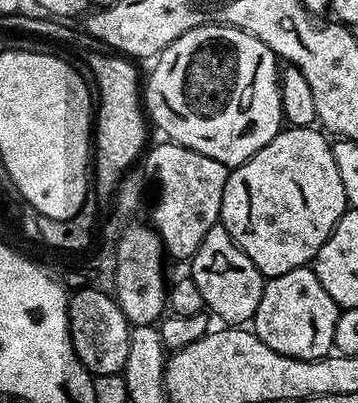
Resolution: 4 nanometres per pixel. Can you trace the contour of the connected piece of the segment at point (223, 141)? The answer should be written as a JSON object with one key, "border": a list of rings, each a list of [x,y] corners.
{"border":[[[218,25],[194,26],[159,51],[151,75],[145,78],[145,110],[150,121],[154,125],[156,122],[170,141],[234,168],[261,152],[261,148],[265,148],[265,144],[269,144],[269,140],[273,140],[284,125],[279,95],[281,70],[275,53],[257,40],[257,36],[249,36],[249,32],[241,28]]]}

